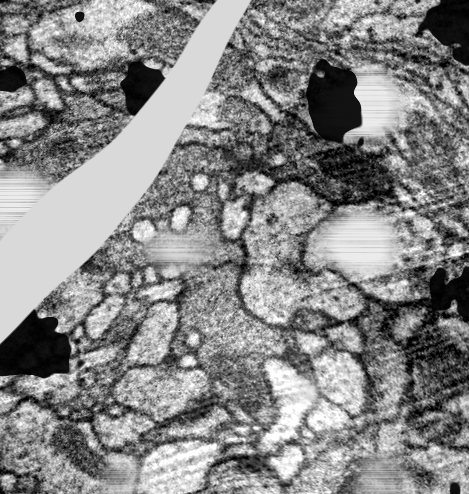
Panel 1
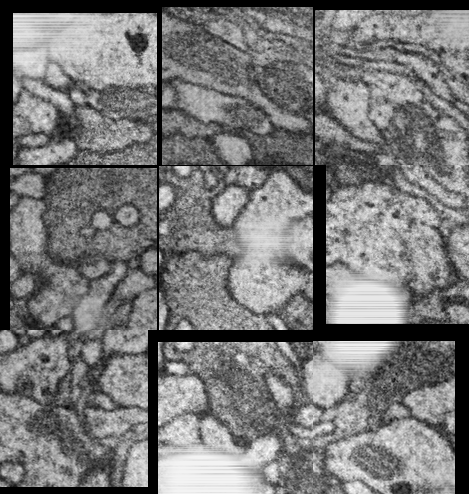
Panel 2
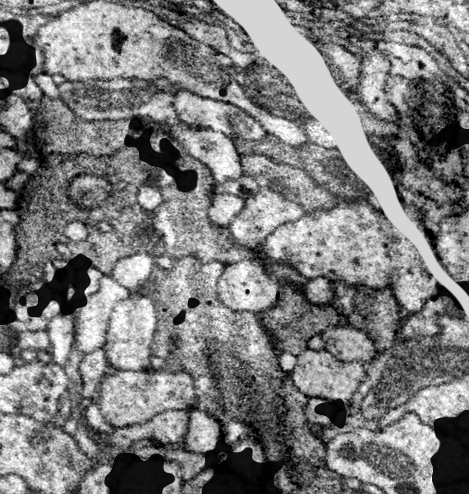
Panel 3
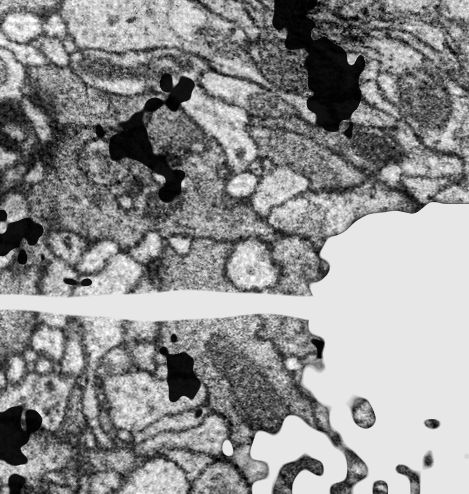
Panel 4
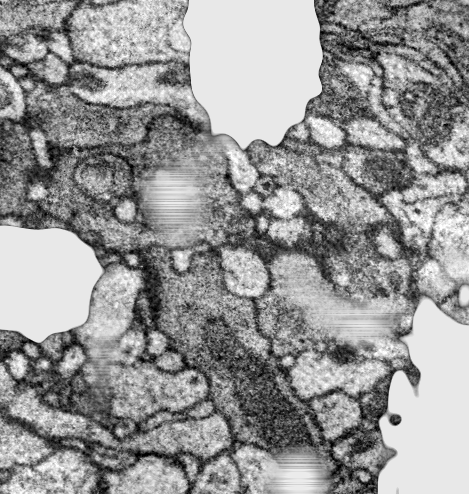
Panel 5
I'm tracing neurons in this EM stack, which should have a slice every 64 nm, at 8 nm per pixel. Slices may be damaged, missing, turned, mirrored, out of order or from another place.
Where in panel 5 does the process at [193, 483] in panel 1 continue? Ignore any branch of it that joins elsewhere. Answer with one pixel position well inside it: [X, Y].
[154, 487]

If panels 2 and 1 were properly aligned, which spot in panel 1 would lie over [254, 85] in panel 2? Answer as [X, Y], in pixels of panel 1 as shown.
[258, 85]

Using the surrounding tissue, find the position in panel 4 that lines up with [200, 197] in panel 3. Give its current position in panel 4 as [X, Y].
[212, 177]

